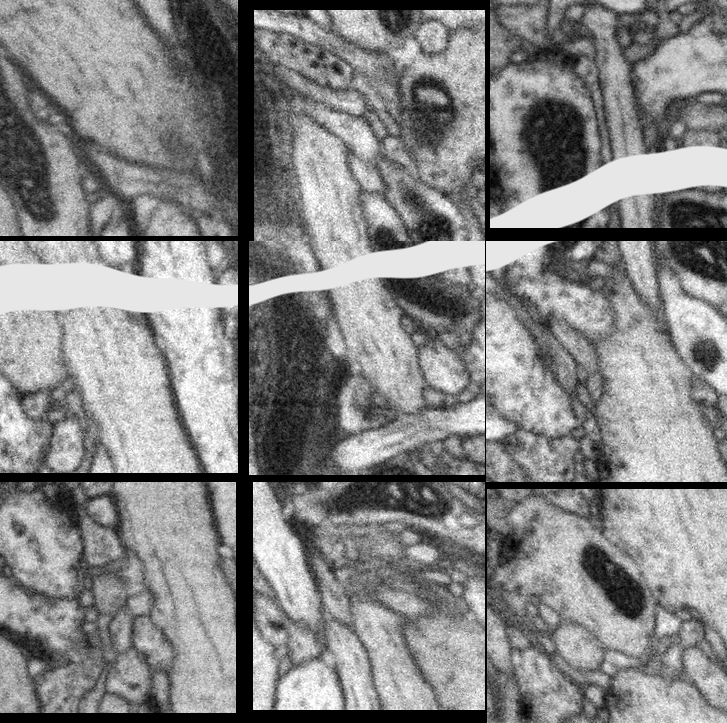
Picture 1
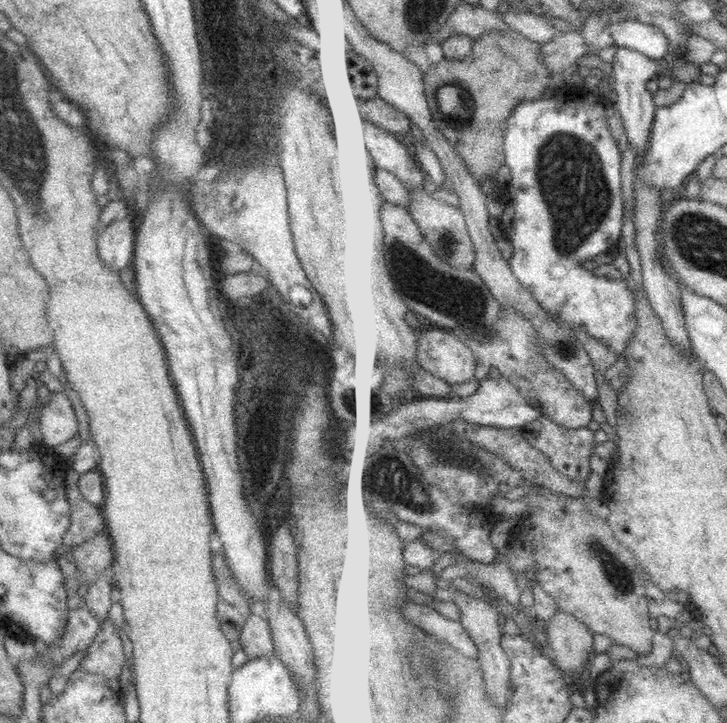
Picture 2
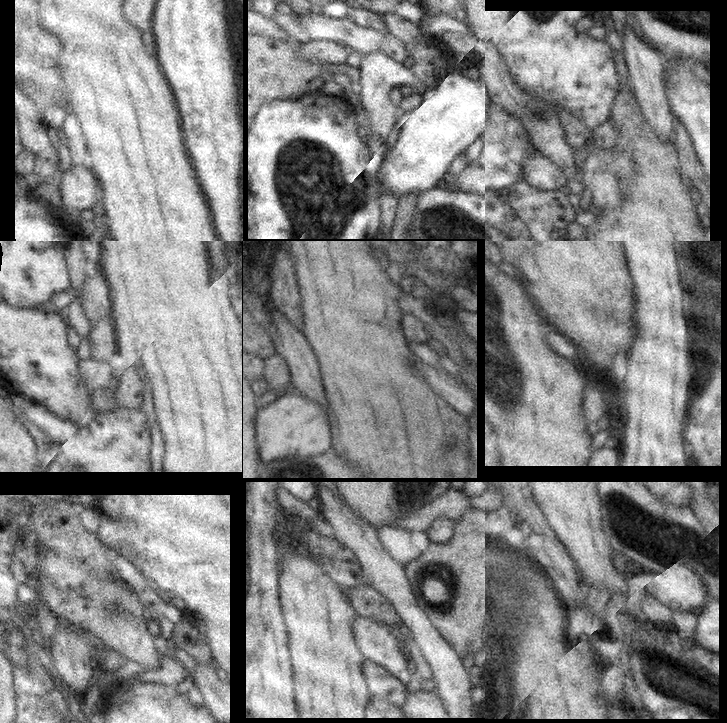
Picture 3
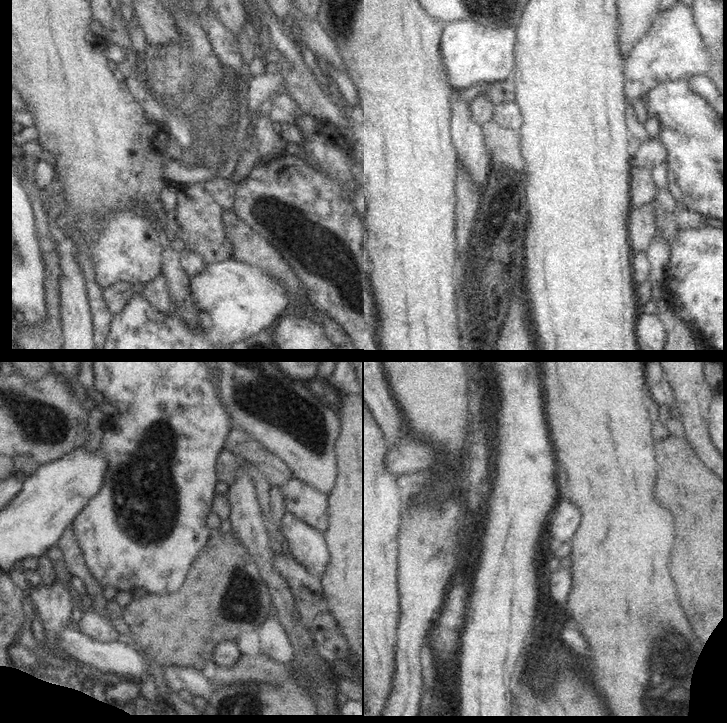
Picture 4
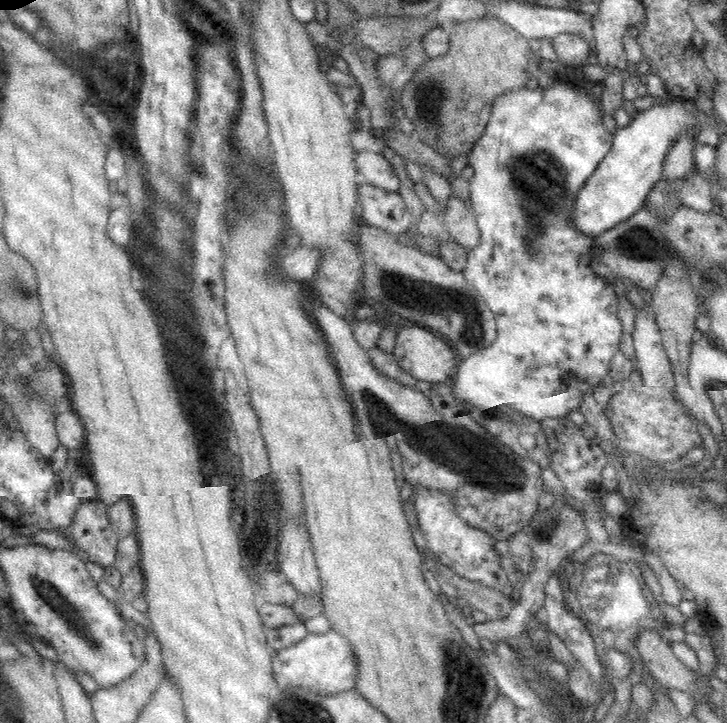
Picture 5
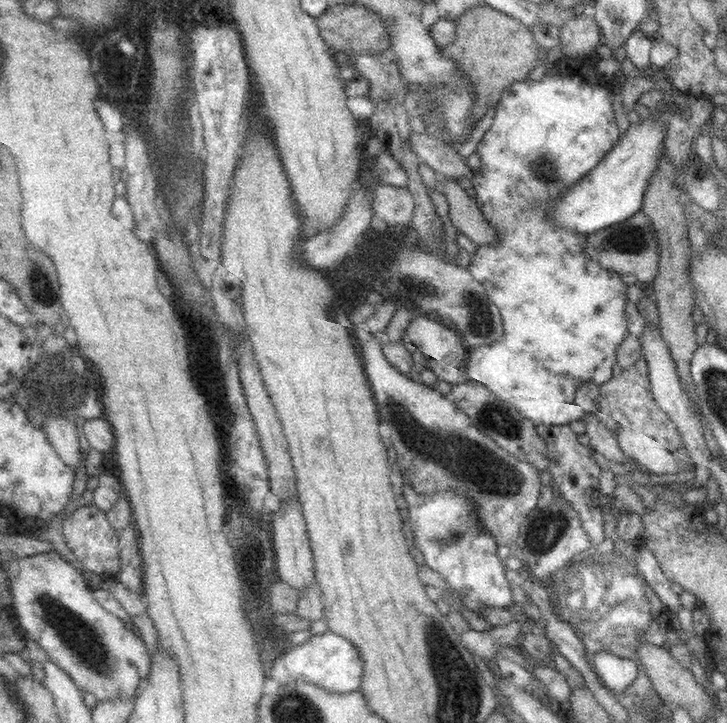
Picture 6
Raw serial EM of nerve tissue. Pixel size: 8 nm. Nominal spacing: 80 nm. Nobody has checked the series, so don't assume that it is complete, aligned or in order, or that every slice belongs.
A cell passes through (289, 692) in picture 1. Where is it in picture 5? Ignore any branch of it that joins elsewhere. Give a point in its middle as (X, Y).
(323, 664)

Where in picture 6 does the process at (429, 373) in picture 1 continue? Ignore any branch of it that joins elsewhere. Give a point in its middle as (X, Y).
(435, 348)

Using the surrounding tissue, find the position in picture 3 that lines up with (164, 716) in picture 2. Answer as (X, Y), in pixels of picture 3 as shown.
(189, 456)

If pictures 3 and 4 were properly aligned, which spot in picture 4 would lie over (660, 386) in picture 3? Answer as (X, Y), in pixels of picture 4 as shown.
(496, 587)

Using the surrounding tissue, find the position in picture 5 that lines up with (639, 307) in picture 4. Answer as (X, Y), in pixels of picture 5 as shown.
(81, 452)

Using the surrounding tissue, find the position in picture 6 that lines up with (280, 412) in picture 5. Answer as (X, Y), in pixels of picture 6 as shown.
(302, 414)

